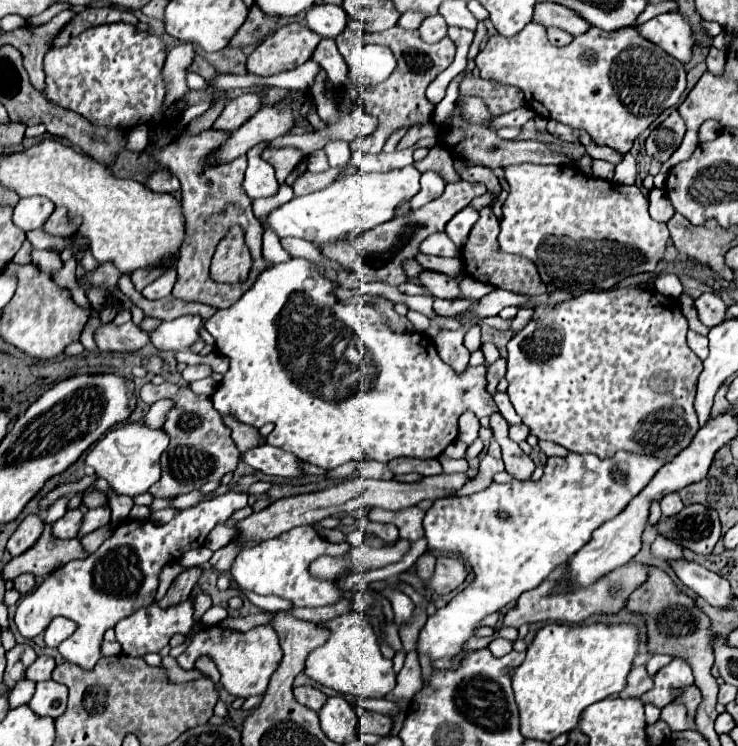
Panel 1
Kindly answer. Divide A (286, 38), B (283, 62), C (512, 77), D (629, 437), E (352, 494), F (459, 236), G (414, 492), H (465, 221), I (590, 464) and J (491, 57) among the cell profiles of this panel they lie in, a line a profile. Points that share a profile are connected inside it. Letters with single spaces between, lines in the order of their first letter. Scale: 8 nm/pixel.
A B
C J
D
E G
F H
I

